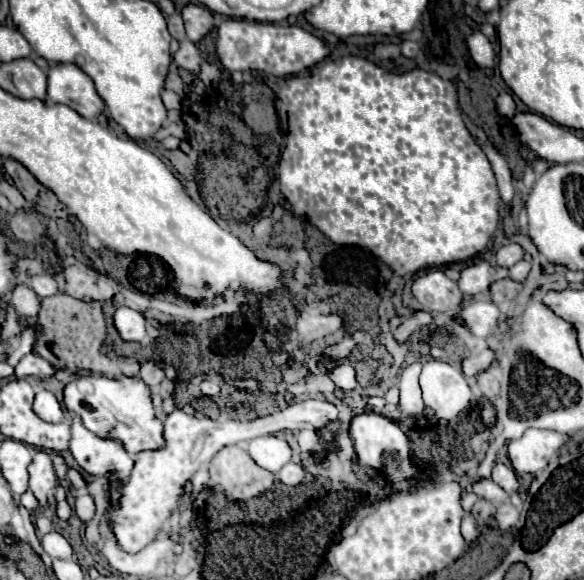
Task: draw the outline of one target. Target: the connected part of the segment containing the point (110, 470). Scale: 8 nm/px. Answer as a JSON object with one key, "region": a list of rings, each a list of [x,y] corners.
{"region":[[[76,414],[72,416],[72,438],[70,438],[70,452],[74,456],[74,460],[80,464],[80,468],[90,474],[90,476],[108,476],[110,482],[110,502],[114,506],[120,504],[120,486],[124,486],[124,482],[128,482],[128,474],[132,474],[132,466],[134,466],[134,456],[130,456],[124,446],[120,446],[120,442],[112,440],[112,438],[98,438],[96,434],[92,434],[88,428],[84,428],[84,424],[80,422],[80,418],[76,418]]]}

